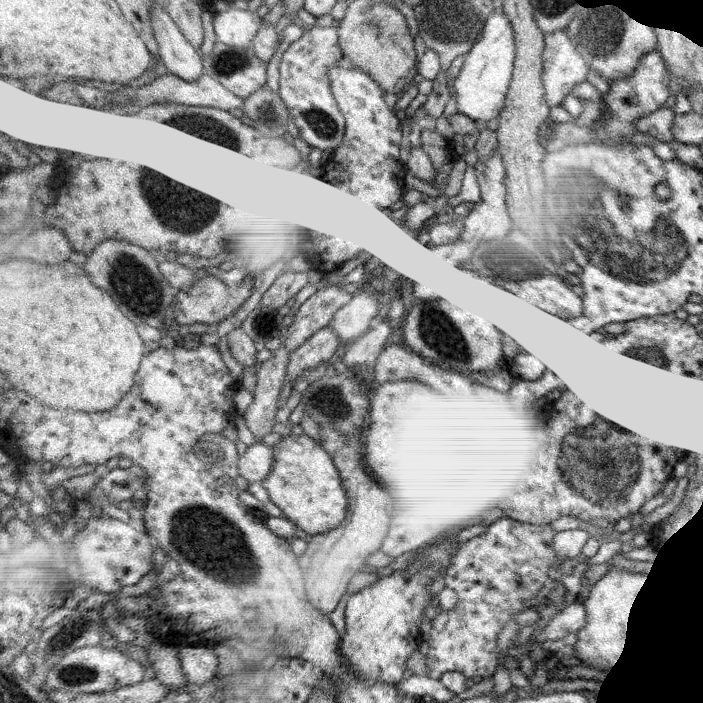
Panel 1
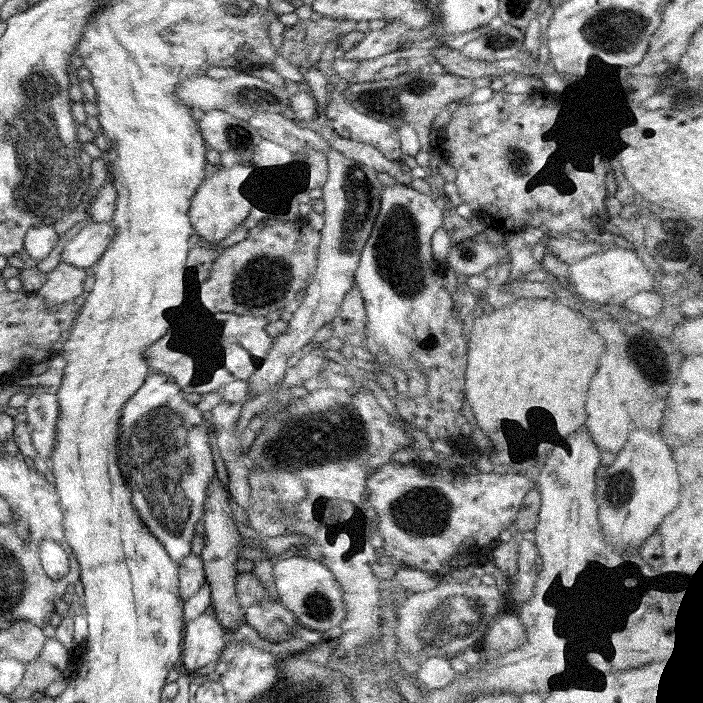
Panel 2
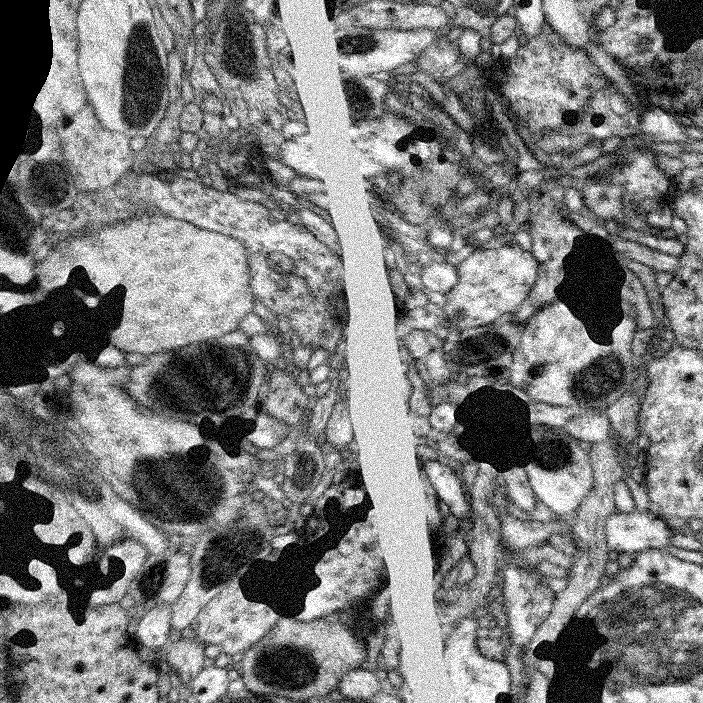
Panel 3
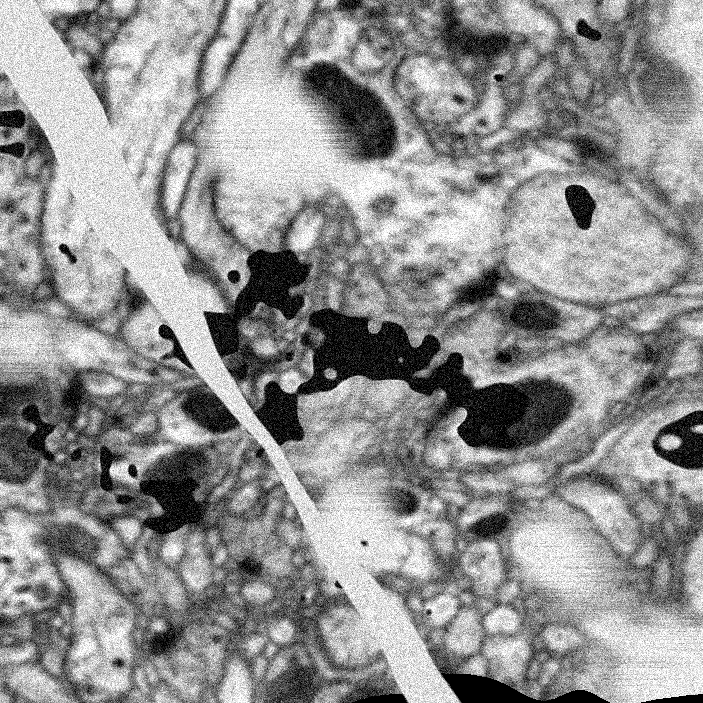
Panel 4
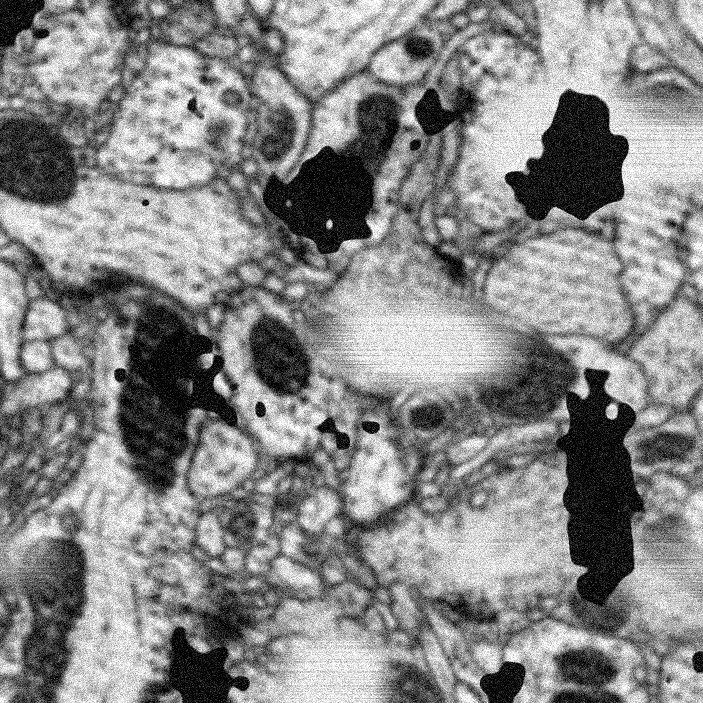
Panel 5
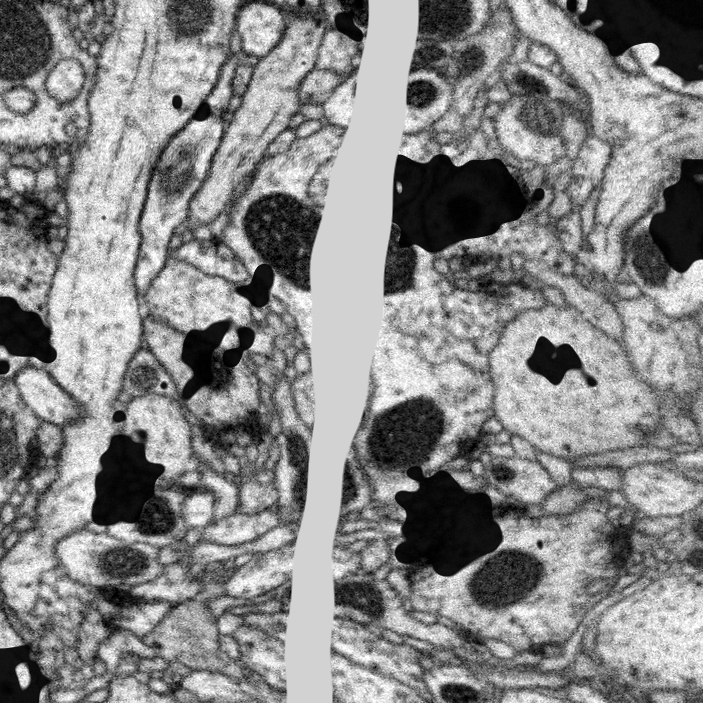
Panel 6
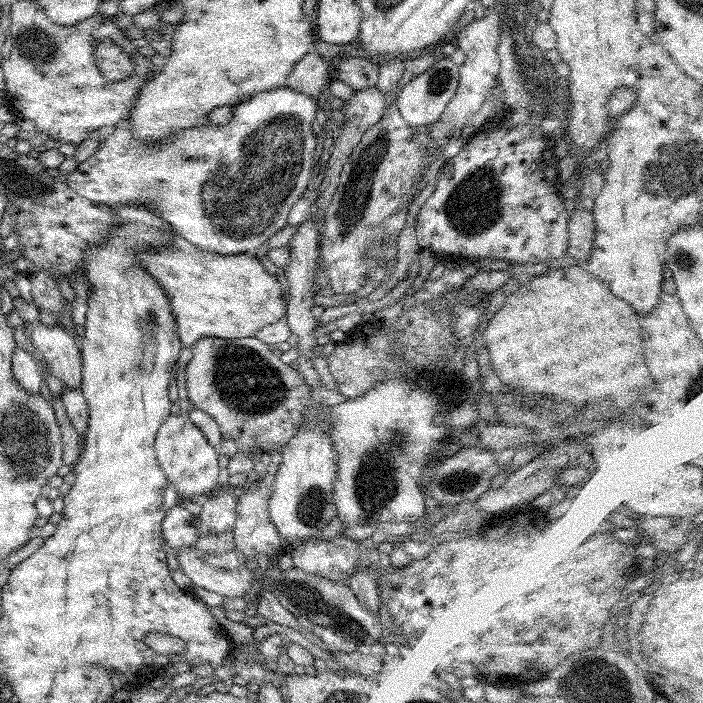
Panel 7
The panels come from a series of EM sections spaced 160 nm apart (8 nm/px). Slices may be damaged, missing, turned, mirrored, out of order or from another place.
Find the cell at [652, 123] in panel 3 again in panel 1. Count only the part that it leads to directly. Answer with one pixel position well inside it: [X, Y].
[411, 686]

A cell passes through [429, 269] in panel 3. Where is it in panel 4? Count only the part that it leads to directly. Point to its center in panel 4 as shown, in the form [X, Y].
[302, 237]

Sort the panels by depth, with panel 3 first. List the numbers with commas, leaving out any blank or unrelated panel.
3, 1, 4, 6, 2, 7, 5

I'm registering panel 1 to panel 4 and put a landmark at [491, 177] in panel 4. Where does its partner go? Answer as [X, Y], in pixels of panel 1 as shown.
[111, 437]

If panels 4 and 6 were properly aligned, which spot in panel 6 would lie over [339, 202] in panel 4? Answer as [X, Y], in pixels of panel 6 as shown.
[290, 323]

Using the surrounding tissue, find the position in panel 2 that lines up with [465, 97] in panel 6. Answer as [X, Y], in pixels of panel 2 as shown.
[375, 614]

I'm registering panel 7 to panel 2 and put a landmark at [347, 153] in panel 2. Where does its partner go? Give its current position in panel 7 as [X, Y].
[300, 526]

